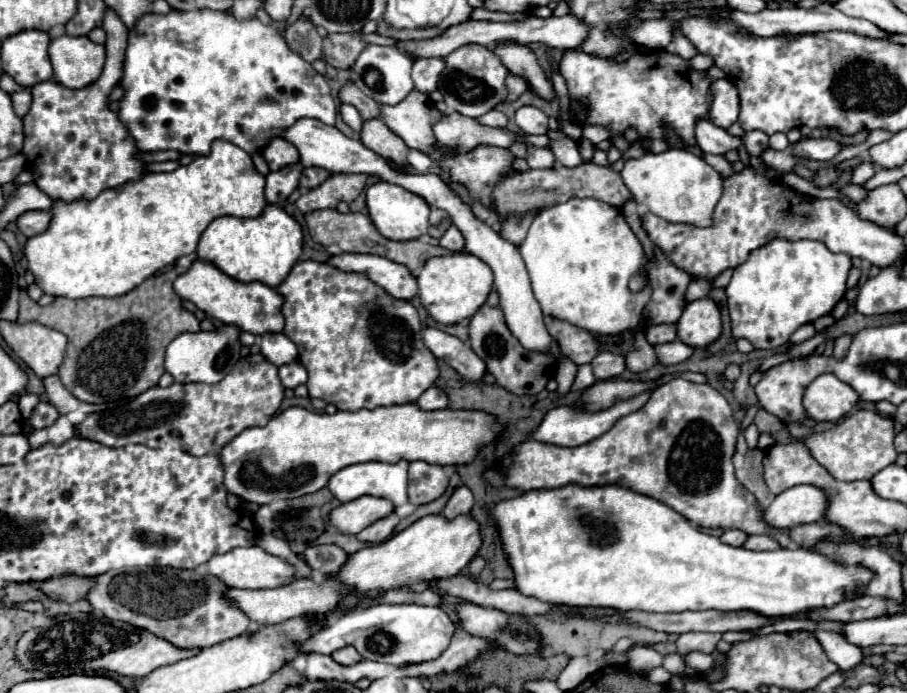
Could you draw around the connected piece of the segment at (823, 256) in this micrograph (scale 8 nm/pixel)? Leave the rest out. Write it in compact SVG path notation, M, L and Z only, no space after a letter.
M773 239L771 243L751 251L749 259L733 269L733 277L725 289L727 307L731 315L733 337L745 337L751 341L755 349L777 349L789 343L793 331L797 331L805 323L813 323L815 319L829 315L835 303L845 295L845 281L851 269L851 257L845 253L831 253L821 241L801 239L801 241L785 241Z

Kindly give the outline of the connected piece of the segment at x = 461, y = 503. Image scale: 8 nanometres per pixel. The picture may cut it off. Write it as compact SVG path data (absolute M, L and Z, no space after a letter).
M461 483L461 485L453 491L451 499L447 501L447 505L445 505L445 509L443 509L443 515L445 515L447 519L455 519L457 515L469 513L471 507L473 507L473 493L471 493L471 489L469 489L467 485Z

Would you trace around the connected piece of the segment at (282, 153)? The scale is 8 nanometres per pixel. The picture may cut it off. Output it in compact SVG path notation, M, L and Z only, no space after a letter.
M275 137L271 139L271 143L263 149L263 157L269 163L271 171L279 171L287 165L299 163L299 151L293 143L285 141L283 137Z

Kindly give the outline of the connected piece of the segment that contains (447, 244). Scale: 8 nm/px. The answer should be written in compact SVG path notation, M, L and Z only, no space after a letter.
M451 225L451 227L443 233L443 237L439 239L439 245L445 247L445 249L449 249L449 251L463 251L465 239L463 239L461 231L459 231L455 225Z

